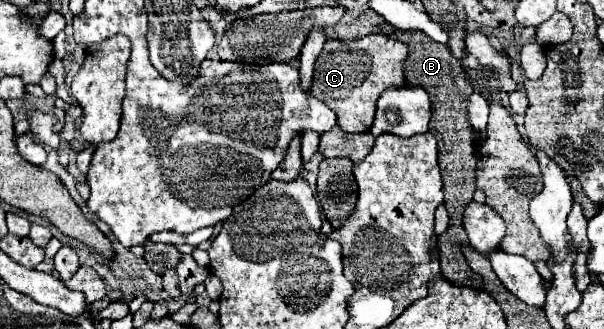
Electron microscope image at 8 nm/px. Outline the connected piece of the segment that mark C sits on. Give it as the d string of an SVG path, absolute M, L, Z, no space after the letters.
M382 33L366 35L354 41L328 39L316 59L310 93L316 99L324 101L324 105L328 105L336 113L338 127L342 131L364 133L372 125L376 99L380 97L380 93L392 85L404 83L406 53L408 49L404 43Z

